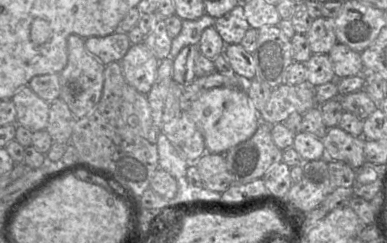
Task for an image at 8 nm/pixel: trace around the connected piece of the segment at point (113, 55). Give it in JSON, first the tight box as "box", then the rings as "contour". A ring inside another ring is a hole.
{"box":[85,33,131,65],"contour":[[[112,33],[103,37],[89,37],[85,39],[86,49],[104,65],[120,62],[131,47],[128,35]]]}

